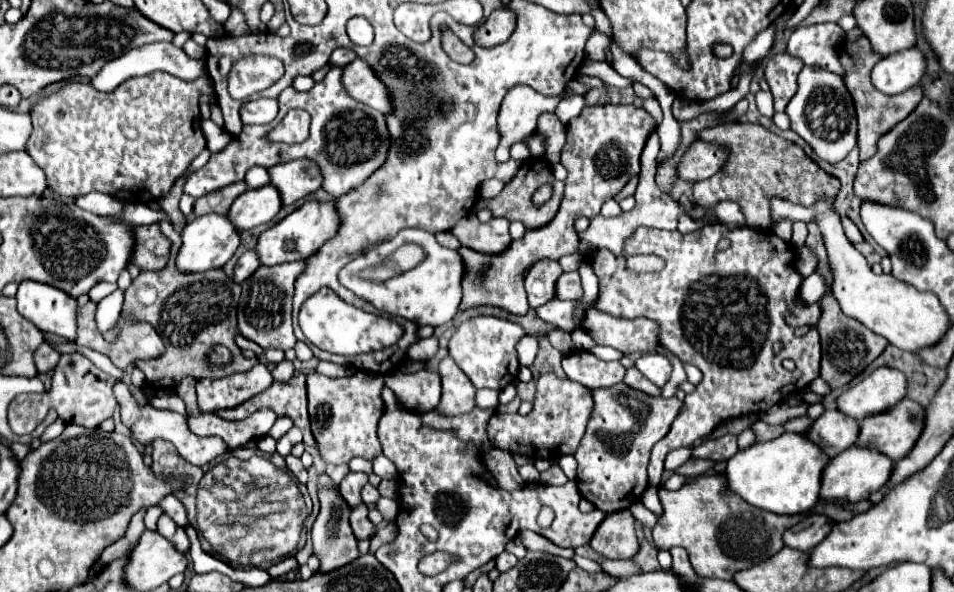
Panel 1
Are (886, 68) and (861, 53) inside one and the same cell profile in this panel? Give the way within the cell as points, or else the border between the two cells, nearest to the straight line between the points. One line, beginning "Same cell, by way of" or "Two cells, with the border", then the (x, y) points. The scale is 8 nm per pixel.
Two cells, with the border (882, 57), (875, 65), (875, 68), (872, 68), (871, 73), (873, 85), (881, 93), (885, 95), (898, 95), (920, 84)

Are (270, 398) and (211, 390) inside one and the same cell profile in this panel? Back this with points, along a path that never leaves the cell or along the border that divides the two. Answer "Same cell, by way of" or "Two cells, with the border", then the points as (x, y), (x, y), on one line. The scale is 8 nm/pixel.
Two cells, with the border (214, 412), (238, 407), (241, 403), (255, 398), (257, 395), (262, 394), (263, 391), (266, 391), (273, 384), (274, 380)

